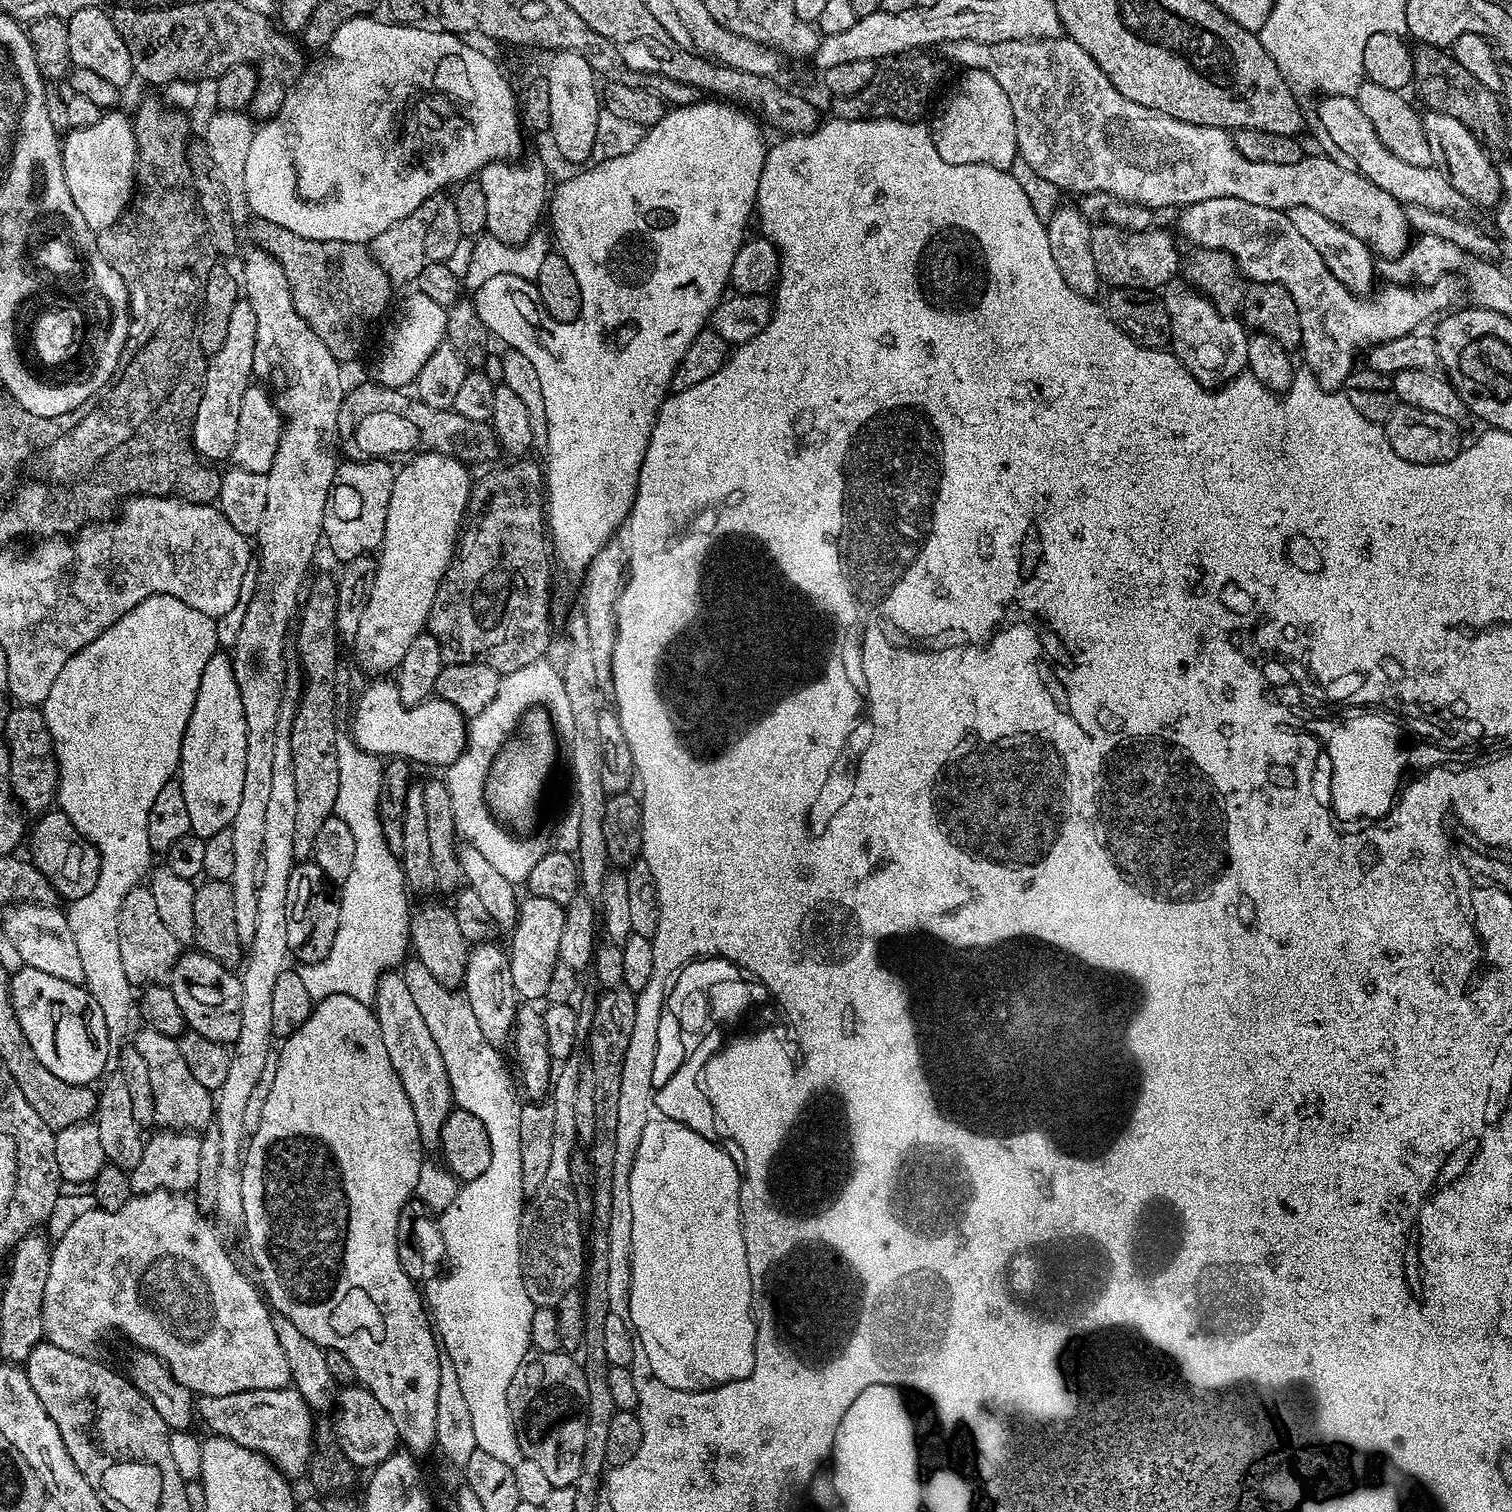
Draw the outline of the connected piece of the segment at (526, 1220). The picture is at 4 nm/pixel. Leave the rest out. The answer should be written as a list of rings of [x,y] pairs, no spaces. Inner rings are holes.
[[[572,1066],[561,1067],[564,1068],[561,1072],[559,1069],[550,1088],[550,1103],[554,1110],[554,1138],[550,1149],[550,1166],[546,1170],[546,1178],[543,1179],[542,1186],[538,1186],[538,1190],[531,1193],[530,1199],[524,1205],[524,1213],[520,1216],[522,1278],[536,1308],[553,1307],[560,1301],[562,1294],[573,1291],[585,1279],[586,1228],[579,1220],[570,1176],[571,1156],[578,1150],[578,1125],[574,1102],[578,1099],[578,1082],[582,1072],[581,1069],[568,1067]]]

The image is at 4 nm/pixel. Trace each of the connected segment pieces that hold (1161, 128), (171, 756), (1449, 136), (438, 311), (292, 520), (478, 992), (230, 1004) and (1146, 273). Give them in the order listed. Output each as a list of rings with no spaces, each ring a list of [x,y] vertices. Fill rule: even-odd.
[[[1067,38],[1007,40],[1006,42],[952,40],[950,43],[943,45],[942,51],[944,51],[945,57],[943,56],[943,59],[945,61],[953,60],[954,63],[961,64],[959,67],[964,70],[970,68],[986,70],[986,74],[990,74],[990,78],[994,78],[994,82],[998,82],[998,86],[1002,86],[1002,90],[1006,90],[1006,98],[1010,98],[1010,110],[1014,110],[1016,151],[1019,159],[1022,164],[1024,160],[1025,166],[1038,179],[1045,180],[1046,183],[1053,184],[1054,187],[1061,188],[1064,192],[1076,192],[1075,194],[1105,192],[1106,194],[1114,194],[1120,200],[1129,200],[1131,204],[1145,204],[1153,210],[1161,210],[1160,208],[1180,210],[1194,202],[1206,202],[1206,198],[1242,198],[1242,202],[1254,202],[1254,206],[1266,206],[1267,208],[1281,210],[1287,210],[1294,206],[1310,206],[1310,210],[1318,210],[1318,214],[1330,218],[1330,222],[1350,230],[1350,234],[1354,234],[1354,238],[1358,238],[1363,244],[1367,244],[1377,257],[1400,256],[1408,248],[1410,225],[1405,205],[1401,201],[1395,200],[1390,194],[1386,194],[1386,190],[1382,190],[1382,186],[1374,186],[1374,182],[1370,182],[1362,173],[1342,170],[1342,166],[1338,166],[1338,162],[1334,162],[1326,154],[1320,154],[1320,156],[1305,154],[1298,162],[1290,162],[1290,166],[1274,166],[1270,162],[1250,162],[1250,158],[1242,158],[1242,154],[1238,154],[1231,135],[1225,129],[1194,126],[1190,122],[1170,118],[1170,114],[1150,110],[1150,106],[1138,106],[1138,102],[1130,102],[1130,98],[1118,94],[1118,90],[1114,90],[1110,78],[1106,78],[1106,74],[1102,74],[1102,70],[1094,62],[1094,58],[1090,58],[1090,54],[1086,54],[1086,50],[1082,50],[1082,46],[1078,46],[1078,42]]]
[[[173,596],[146,598],[146,602],[138,602],[134,610],[118,618],[114,626],[98,634],[90,646],[78,650],[78,654],[62,666],[42,705],[60,771],[56,787],[59,811],[74,822],[76,829],[100,855],[98,886],[94,886],[90,894],[71,901],[66,915],[70,922],[70,934],[74,934],[78,958],[82,958],[83,987],[88,989],[94,1002],[98,1002],[102,1019],[106,1021],[106,1062],[112,1070],[119,1069],[120,1049],[125,1047],[128,1031],[129,1036],[133,1031],[132,1016],[134,1020],[138,1008],[134,985],[128,981],[126,970],[122,967],[122,953],[118,946],[118,910],[122,910],[126,894],[138,887],[153,867],[154,853],[148,833],[150,806],[154,806],[154,798],[166,782],[174,779],[180,767],[182,738],[194,710],[194,698],[198,698],[198,682],[202,682],[206,662],[210,662],[218,650],[216,624],[213,617],[202,614],[202,610],[194,610],[194,606],[186,606],[186,602]]]
[[[1433,112],[1423,113],[1424,133],[1426,142],[1430,142],[1430,154],[1433,161],[1450,178],[1450,186],[1462,193],[1465,201],[1481,204],[1488,210],[1495,209],[1500,203],[1500,170],[1488,158],[1485,145],[1476,139],[1476,135],[1458,118],[1450,118],[1450,114]]]
[[[412,290],[400,304],[392,325],[384,332],[384,345],[380,348],[380,357],[376,360],[375,383],[387,388],[407,389],[415,381],[416,376],[426,366],[426,358],[438,350],[440,344],[445,343],[448,327],[446,318],[448,313],[445,308],[438,306],[426,294]]]
[[[252,246],[244,256],[242,296],[250,306],[254,306],[254,318],[258,321],[258,342],[254,342],[254,373],[260,377],[268,376],[271,372],[280,372],[278,407],[282,417],[278,450],[274,454],[270,470],[266,473],[266,511],[262,513],[262,526],[258,526],[254,537],[254,544],[258,549],[258,568],[260,564],[260,589],[257,590],[256,597],[249,602],[248,609],[240,620],[240,629],[236,632],[236,649],[231,649],[230,652],[234,678],[238,682],[238,692],[242,694],[242,710],[246,710],[246,779],[242,782],[242,799],[231,827],[234,834],[234,874],[230,883],[234,894],[234,922],[238,925],[238,938],[241,945],[247,946],[254,938],[258,918],[256,890],[262,863],[262,838],[266,831],[266,806],[272,788],[274,746],[278,742],[282,715],[280,703],[284,700],[284,651],[287,650],[288,644],[290,648],[288,623],[297,619],[302,589],[309,575],[308,567],[316,556],[316,547],[319,544],[321,547],[322,544],[324,511],[338,467],[336,423],[340,417],[346,387],[344,388],[344,380],[340,377],[341,361],[336,360],[330,350],[326,350],[326,342],[322,342],[322,338],[318,338],[318,334],[314,334],[314,330],[310,330],[308,323],[298,314],[282,266],[259,246]]]
[[[480,942],[469,951],[466,962],[466,974],[462,985],[462,995],[468,1001],[474,1018],[478,1018],[478,1027],[482,1029],[482,1038],[493,1048],[503,1049],[504,1043],[511,1041],[516,1027],[518,997],[514,990],[514,978],[510,978],[508,953],[502,947],[489,942]]]
[[[188,950],[181,955],[172,968],[170,987],[174,999],[178,1002],[178,1010],[182,1010],[184,1023],[191,1031],[198,1033],[202,1038],[210,1038],[219,1044],[235,1045],[238,1034],[242,1030],[242,986],[240,977],[235,971],[210,958],[205,952]]]
[[[1153,226],[1146,232],[1112,234],[1112,237],[1093,235],[1094,266],[1098,266],[1101,281],[1112,288],[1163,289],[1177,279],[1182,268],[1182,252],[1176,249],[1177,237],[1173,236],[1163,232],[1160,226]]]

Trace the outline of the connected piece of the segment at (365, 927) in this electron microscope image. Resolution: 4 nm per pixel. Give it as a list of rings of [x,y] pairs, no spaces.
[[[341,746],[338,750],[338,798],[335,799],[333,810],[334,815],[342,818],[342,822],[346,822],[346,826],[350,826],[350,831],[354,834],[354,866],[350,870],[350,878],[342,881],[341,888],[344,889],[339,889],[338,892],[338,934],[334,938],[330,954],[326,954],[326,958],[317,964],[300,964],[298,968],[313,1002],[330,998],[330,994],[346,994],[358,998],[358,1002],[371,1005],[376,998],[376,987],[380,977],[389,970],[399,969],[404,955],[409,955],[410,952],[410,889],[404,879],[402,861],[384,836],[385,825],[379,814],[379,792],[382,790],[384,767],[381,757],[363,752],[361,748]]]

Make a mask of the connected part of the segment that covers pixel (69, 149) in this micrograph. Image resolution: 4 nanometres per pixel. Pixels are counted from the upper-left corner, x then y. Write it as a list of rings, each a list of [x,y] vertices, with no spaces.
[[[120,110],[105,111],[94,122],[94,126],[73,128],[62,140],[64,169],[66,170],[66,186],[70,186],[70,198],[74,198],[74,206],[86,218],[86,226],[97,234],[105,232],[118,218],[128,211],[136,187],[136,130],[131,119],[128,120]]]

